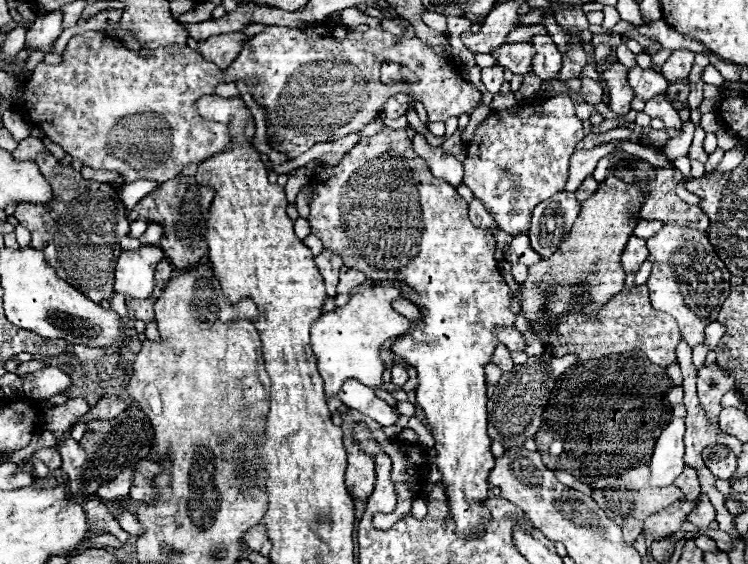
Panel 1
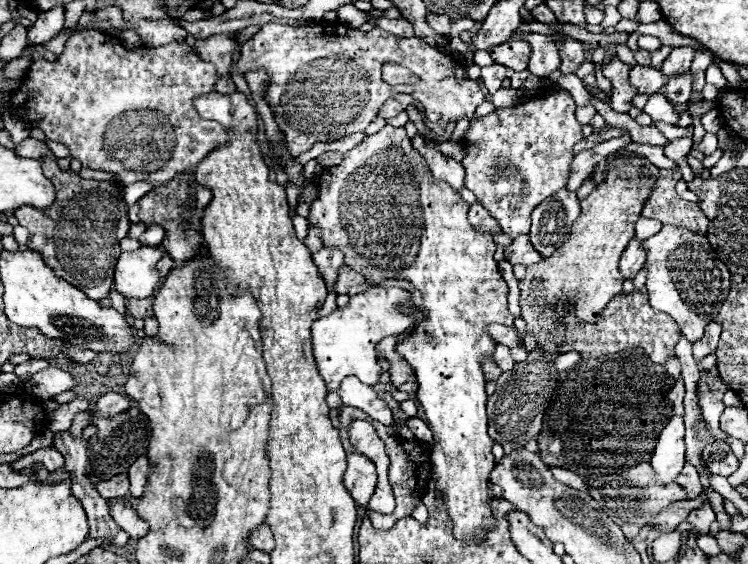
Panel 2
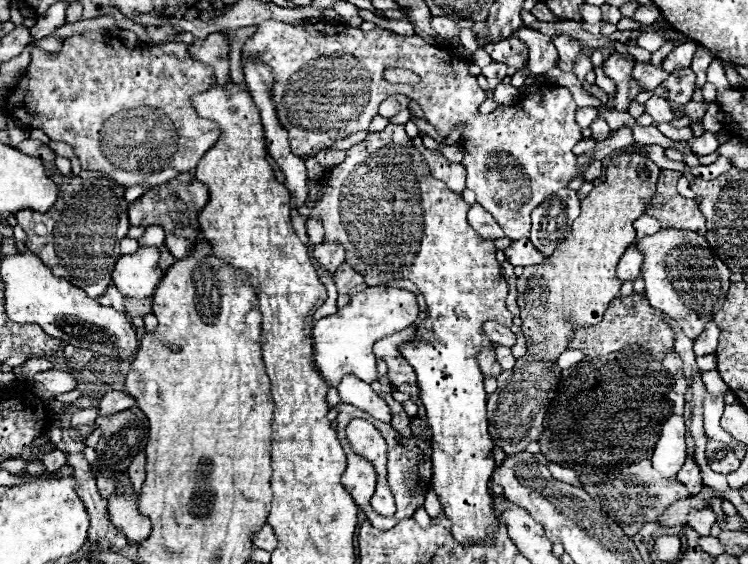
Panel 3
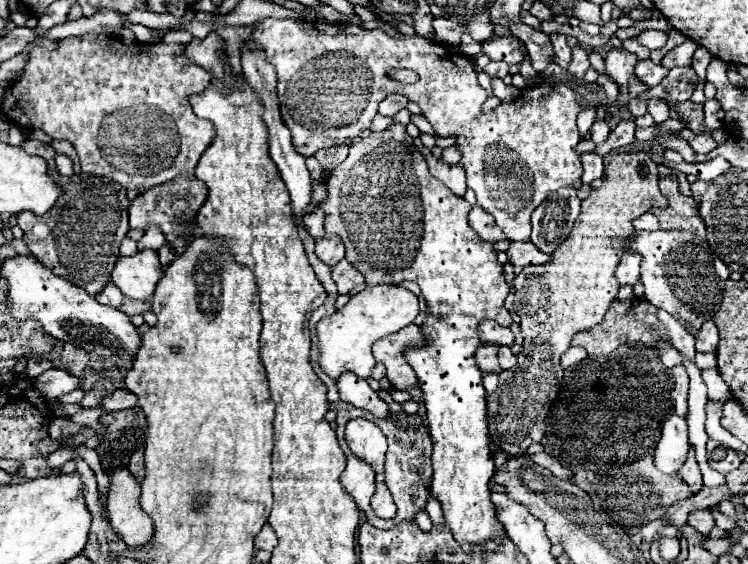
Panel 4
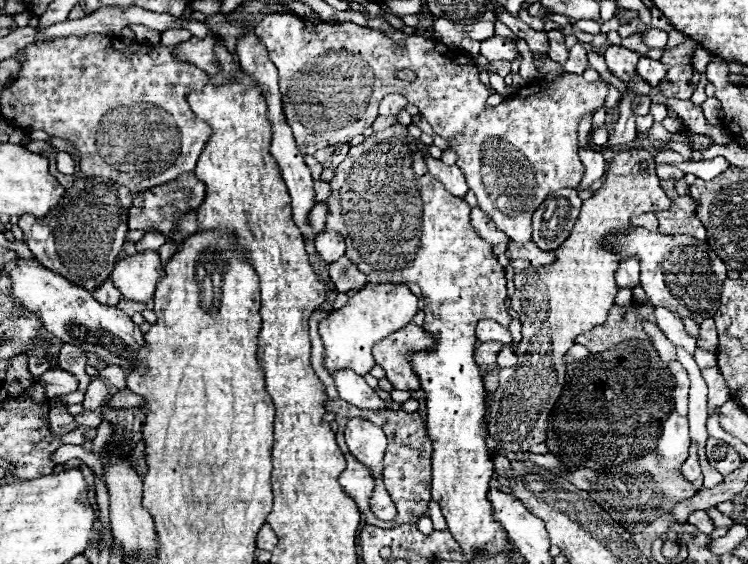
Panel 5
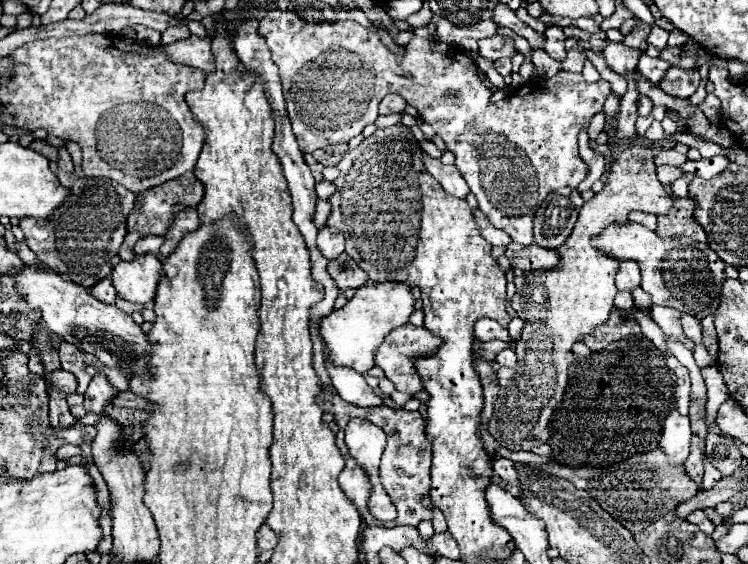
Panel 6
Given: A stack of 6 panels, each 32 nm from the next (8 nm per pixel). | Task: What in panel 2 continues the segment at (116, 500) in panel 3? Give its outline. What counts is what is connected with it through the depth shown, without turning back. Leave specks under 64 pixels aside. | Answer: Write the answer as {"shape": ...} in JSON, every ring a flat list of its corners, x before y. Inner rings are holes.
{"shape":[[130,496,126,498,112,498,110,500,110,514,114,522,130,536,130,538,142,538,148,530,148,524,138,518]]}

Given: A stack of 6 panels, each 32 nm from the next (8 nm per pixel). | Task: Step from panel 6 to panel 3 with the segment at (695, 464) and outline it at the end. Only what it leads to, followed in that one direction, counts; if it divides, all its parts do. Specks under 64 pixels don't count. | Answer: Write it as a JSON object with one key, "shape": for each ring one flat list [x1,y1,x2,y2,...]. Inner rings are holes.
{"shape":[[692,458,686,460,686,464,682,466,682,470,676,476,678,482,682,482,684,486,688,486,690,496,696,496,702,490,702,480,700,480,700,468,692,462]]}

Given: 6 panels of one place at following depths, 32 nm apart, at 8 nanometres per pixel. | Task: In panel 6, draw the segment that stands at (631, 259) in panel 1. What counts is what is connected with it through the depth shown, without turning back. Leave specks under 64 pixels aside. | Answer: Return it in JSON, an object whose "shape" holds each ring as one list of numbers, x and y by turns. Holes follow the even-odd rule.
{"shape":[[620,262,620,270,616,274,616,288,632,292,640,286,640,270,636,262]]}

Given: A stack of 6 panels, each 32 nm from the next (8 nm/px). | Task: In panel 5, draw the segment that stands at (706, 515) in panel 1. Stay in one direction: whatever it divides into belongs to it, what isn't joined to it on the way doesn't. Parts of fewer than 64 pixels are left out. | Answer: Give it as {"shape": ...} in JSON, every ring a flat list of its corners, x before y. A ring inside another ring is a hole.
{"shape":[[696,510,696,512,692,512,690,516,688,516,688,522,692,524,692,526,696,526,698,530,702,530,704,534,710,534,716,526,714,526,714,522,712,522,712,518,706,514,706,510]]}

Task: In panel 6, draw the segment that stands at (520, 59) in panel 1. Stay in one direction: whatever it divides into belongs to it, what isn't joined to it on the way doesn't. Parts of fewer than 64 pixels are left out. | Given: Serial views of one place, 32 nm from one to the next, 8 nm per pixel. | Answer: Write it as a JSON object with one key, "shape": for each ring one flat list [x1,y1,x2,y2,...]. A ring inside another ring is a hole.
{"shape":[[492,36,492,38,482,38,478,40,480,46,480,56,496,62,498,58,514,58,516,46,512,38,504,38,504,36]]}

